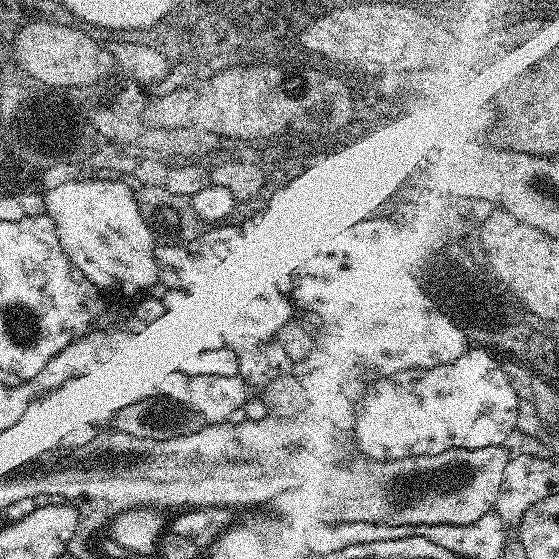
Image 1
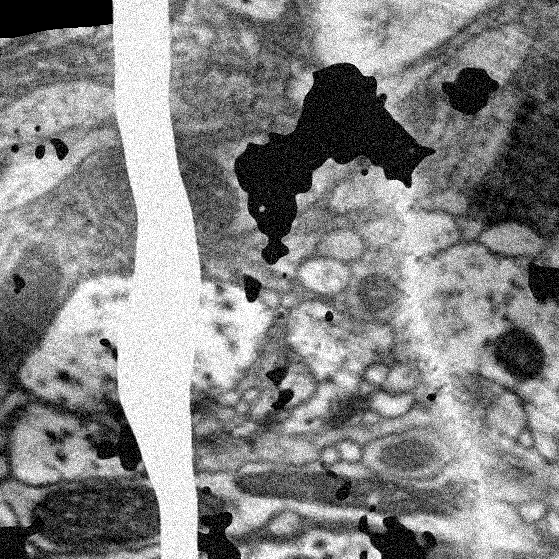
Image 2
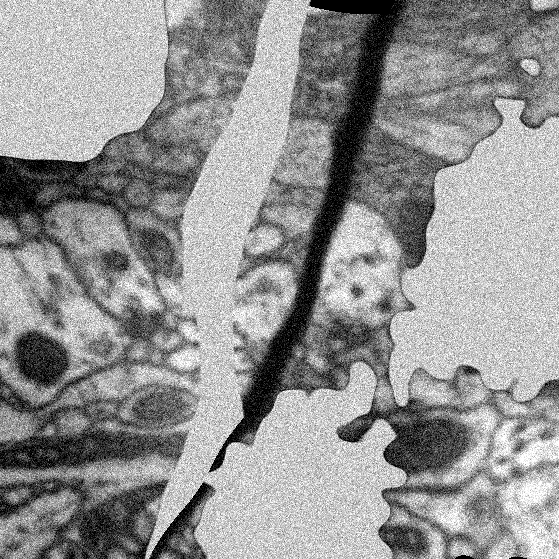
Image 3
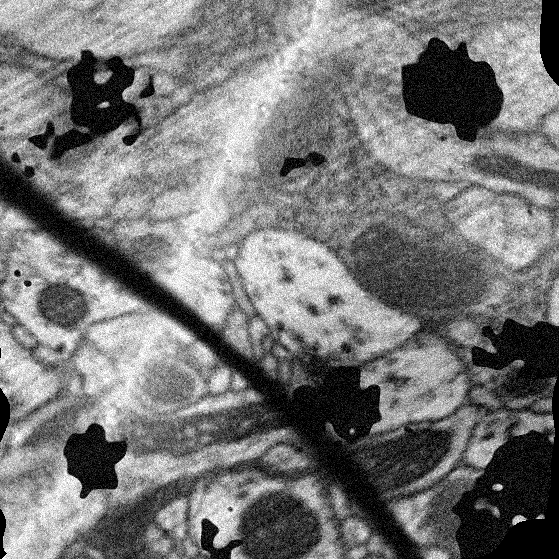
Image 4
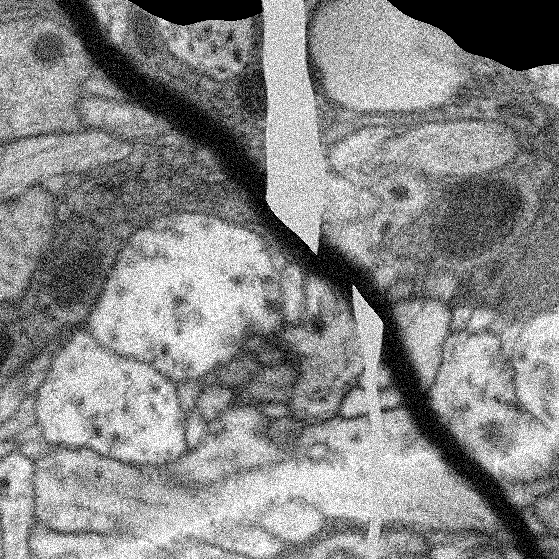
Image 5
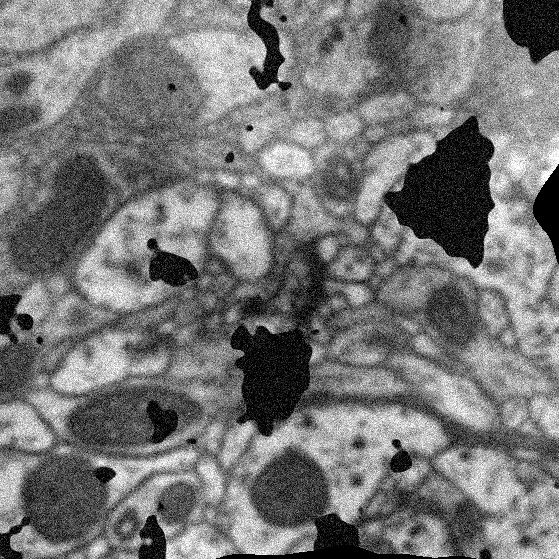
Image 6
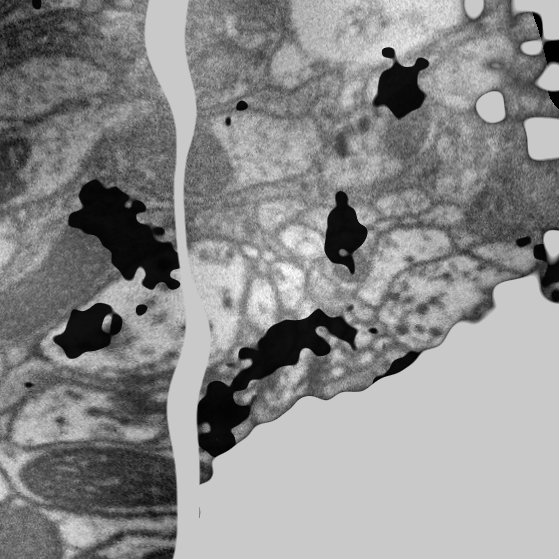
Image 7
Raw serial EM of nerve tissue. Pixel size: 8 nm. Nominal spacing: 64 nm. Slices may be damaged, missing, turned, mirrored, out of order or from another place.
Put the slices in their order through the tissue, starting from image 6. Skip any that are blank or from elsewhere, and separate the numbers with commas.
6, 7, 2, 4, 3, 1, 5

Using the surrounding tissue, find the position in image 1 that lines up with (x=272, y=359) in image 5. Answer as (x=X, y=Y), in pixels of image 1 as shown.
(x=299, y=324)

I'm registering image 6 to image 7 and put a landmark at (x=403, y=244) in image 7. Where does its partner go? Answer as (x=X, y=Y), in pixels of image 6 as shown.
(x=391, y=152)

